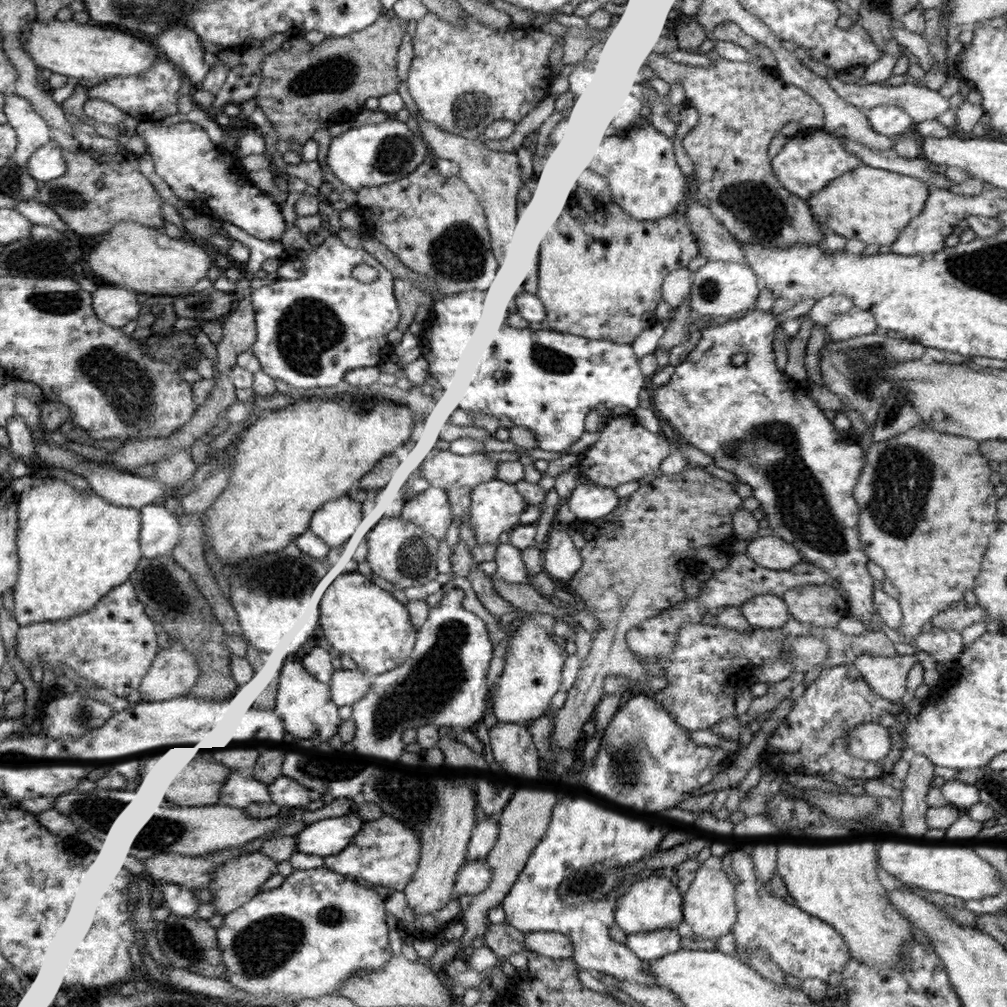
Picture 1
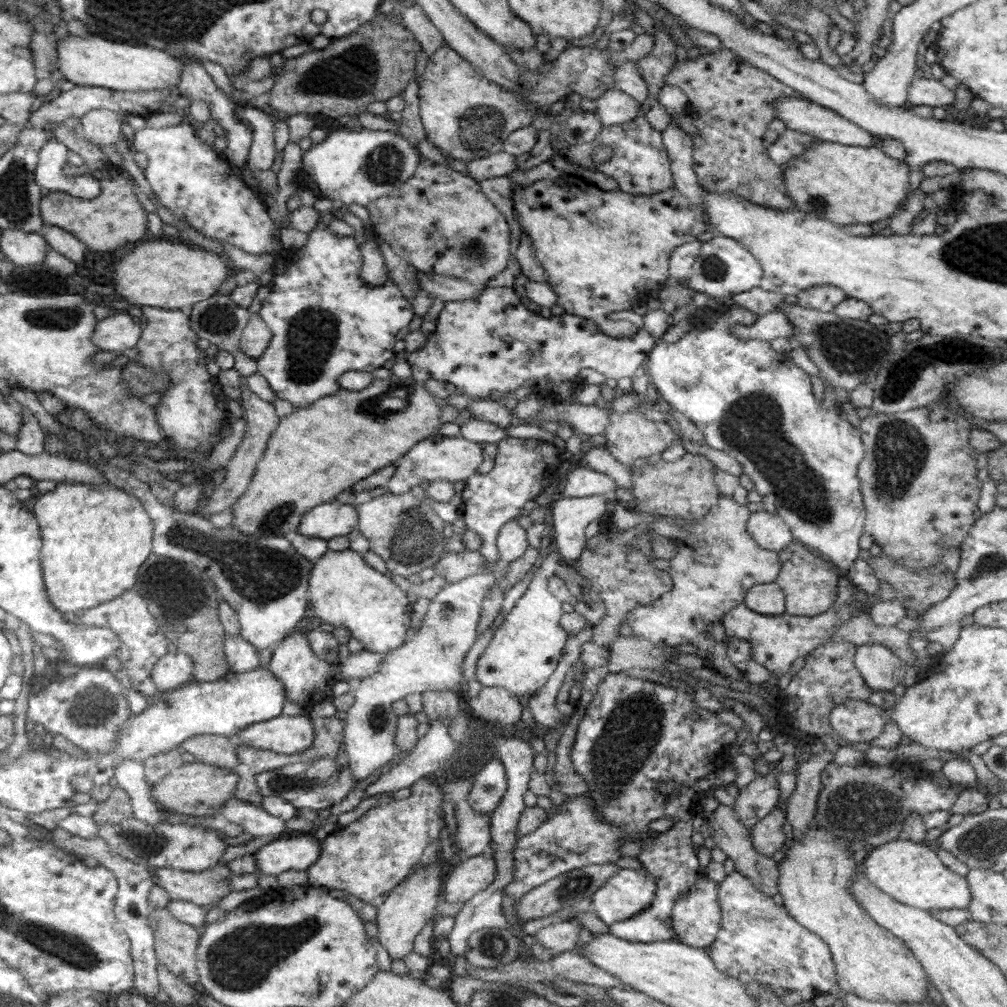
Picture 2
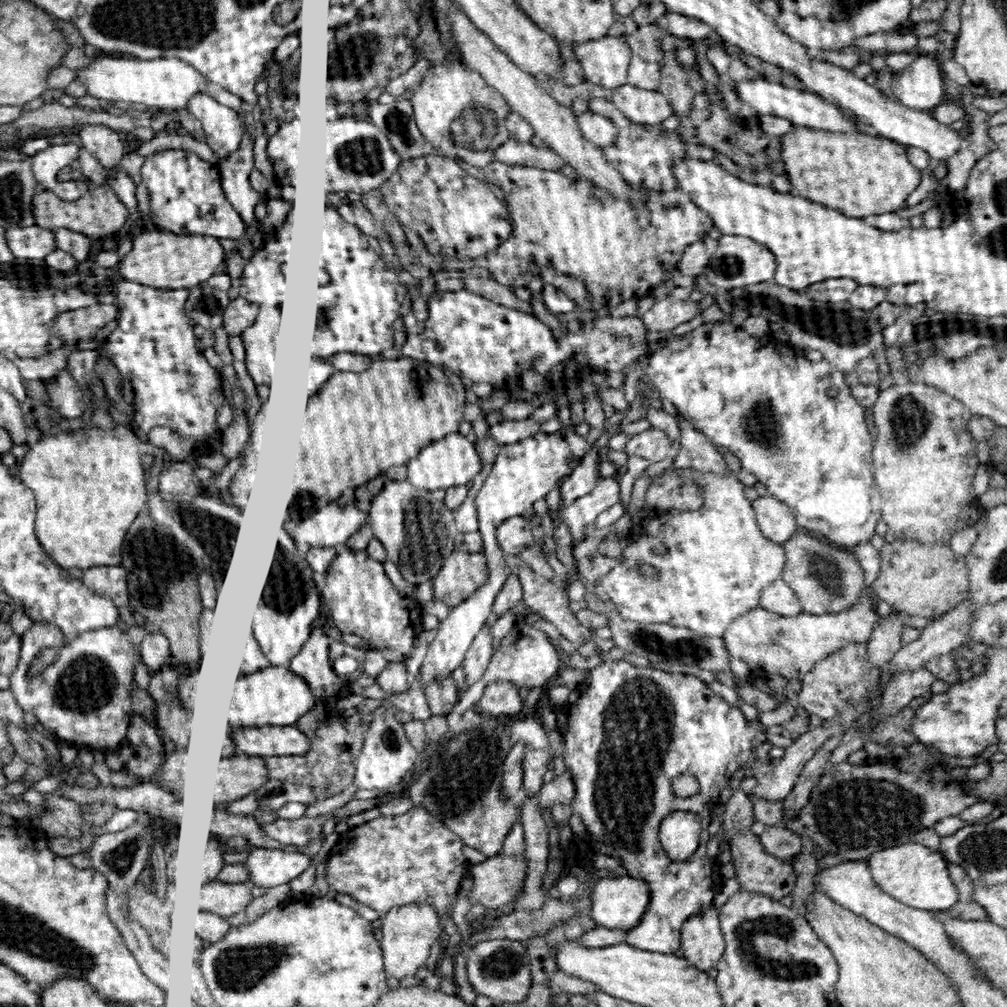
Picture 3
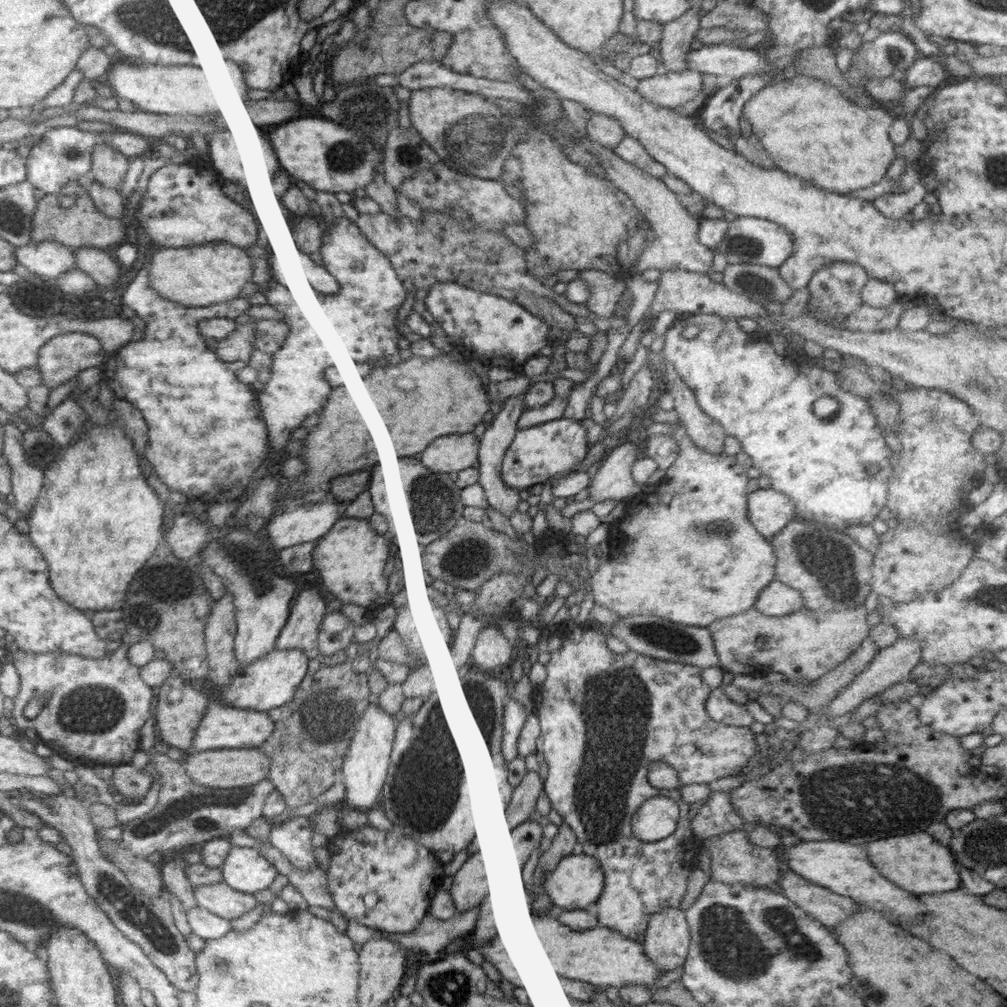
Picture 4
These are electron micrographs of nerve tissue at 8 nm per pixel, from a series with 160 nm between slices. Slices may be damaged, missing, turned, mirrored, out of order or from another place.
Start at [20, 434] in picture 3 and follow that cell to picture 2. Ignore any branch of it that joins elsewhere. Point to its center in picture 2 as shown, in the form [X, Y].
[8, 421]

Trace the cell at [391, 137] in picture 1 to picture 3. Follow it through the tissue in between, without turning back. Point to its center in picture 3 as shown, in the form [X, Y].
[348, 155]

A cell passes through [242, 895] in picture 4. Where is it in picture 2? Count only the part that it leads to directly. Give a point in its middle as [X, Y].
[208, 888]

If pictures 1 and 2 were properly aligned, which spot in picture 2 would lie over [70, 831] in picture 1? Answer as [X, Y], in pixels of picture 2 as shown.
[85, 854]

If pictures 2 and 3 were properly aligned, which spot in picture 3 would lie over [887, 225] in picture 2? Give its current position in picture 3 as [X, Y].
[903, 219]

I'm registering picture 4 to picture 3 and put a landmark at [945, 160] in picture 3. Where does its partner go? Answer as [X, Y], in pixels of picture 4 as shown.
[928, 127]

